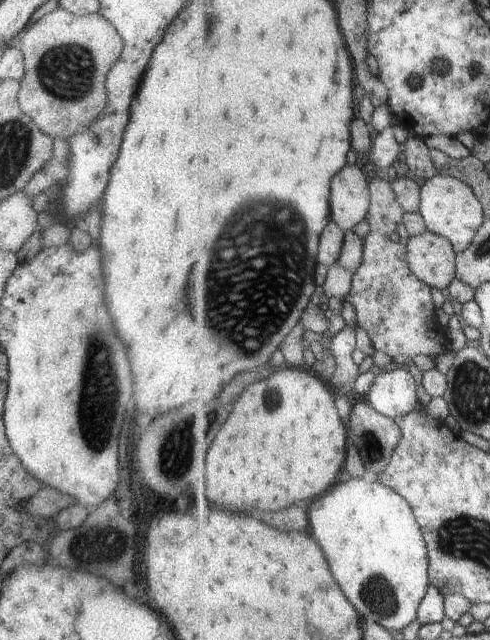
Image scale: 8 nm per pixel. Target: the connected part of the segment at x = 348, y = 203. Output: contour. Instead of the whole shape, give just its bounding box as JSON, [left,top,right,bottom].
[331,164,371,233]

